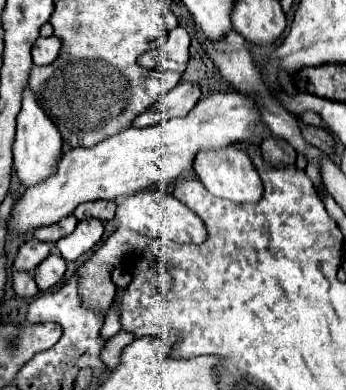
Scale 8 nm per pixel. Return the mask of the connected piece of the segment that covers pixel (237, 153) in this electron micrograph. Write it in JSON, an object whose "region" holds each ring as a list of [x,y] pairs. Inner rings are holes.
{"region":[[[230,145],[230,149],[220,149],[218,153],[198,153],[194,161],[194,171],[198,179],[204,183],[204,187],[220,199],[228,199],[238,205],[244,205],[244,203],[258,203],[264,195],[264,187],[256,173],[254,163],[238,147]]]}

